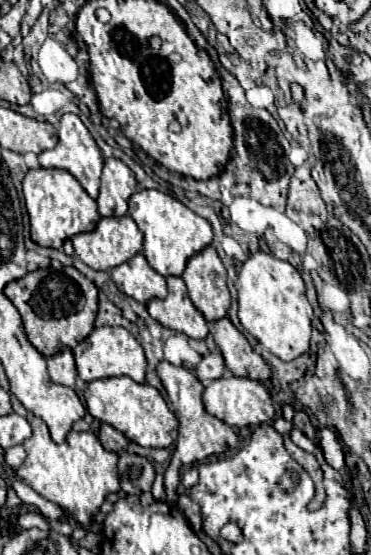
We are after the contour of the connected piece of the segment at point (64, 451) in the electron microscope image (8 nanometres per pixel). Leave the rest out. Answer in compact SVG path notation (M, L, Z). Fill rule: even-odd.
M31 419L33 435L23 443L27 451L27 459L17 469L17 477L27 483L33 491L45 497L51 503L57 503L69 517L73 517L79 525L91 525L93 515L101 509L105 497L109 493L119 491L119 475L117 475L117 453L105 451L95 433L77 433L71 431L65 443L57 445L49 437L47 425L39 419Z

